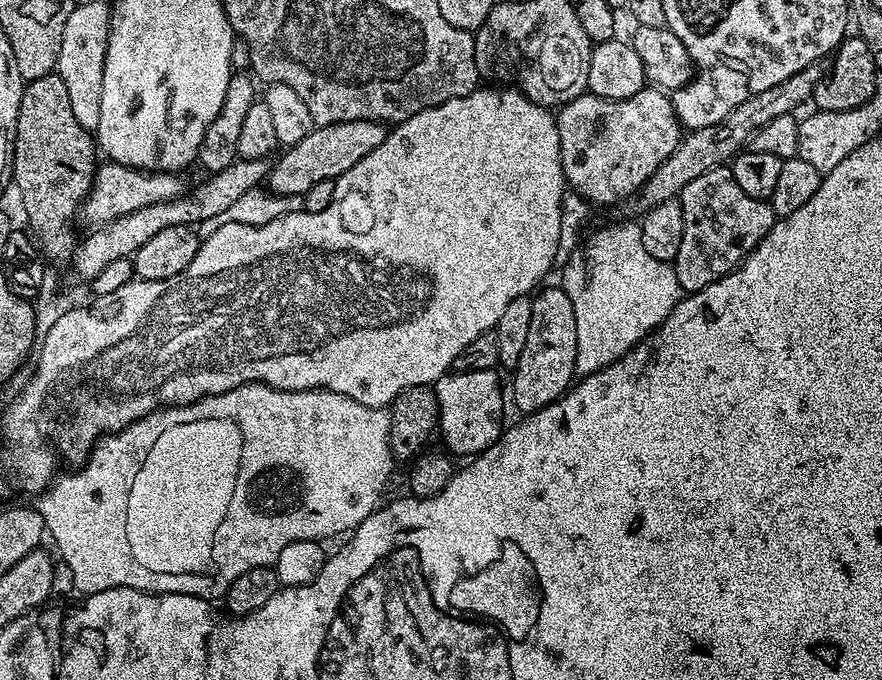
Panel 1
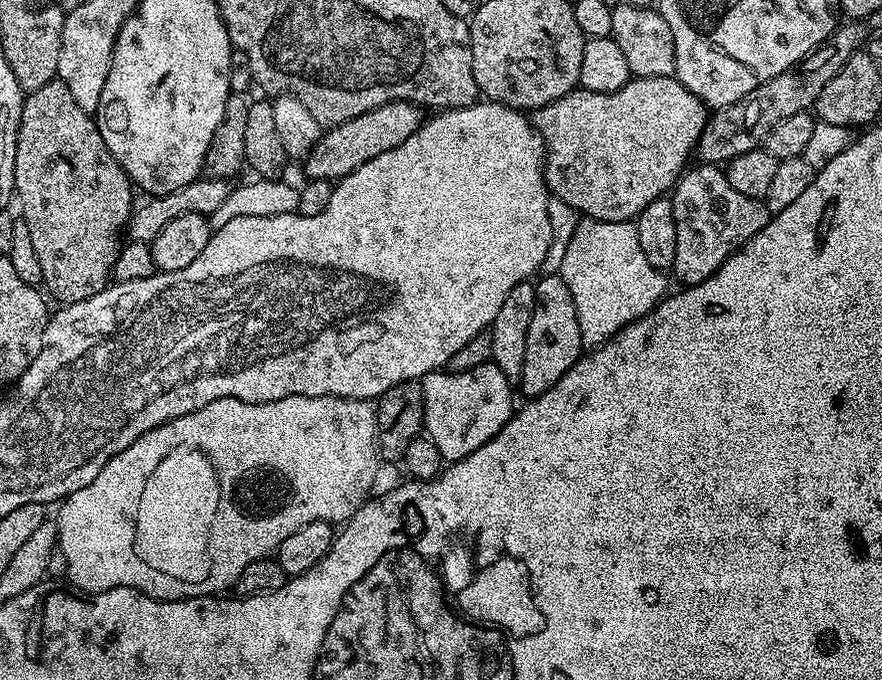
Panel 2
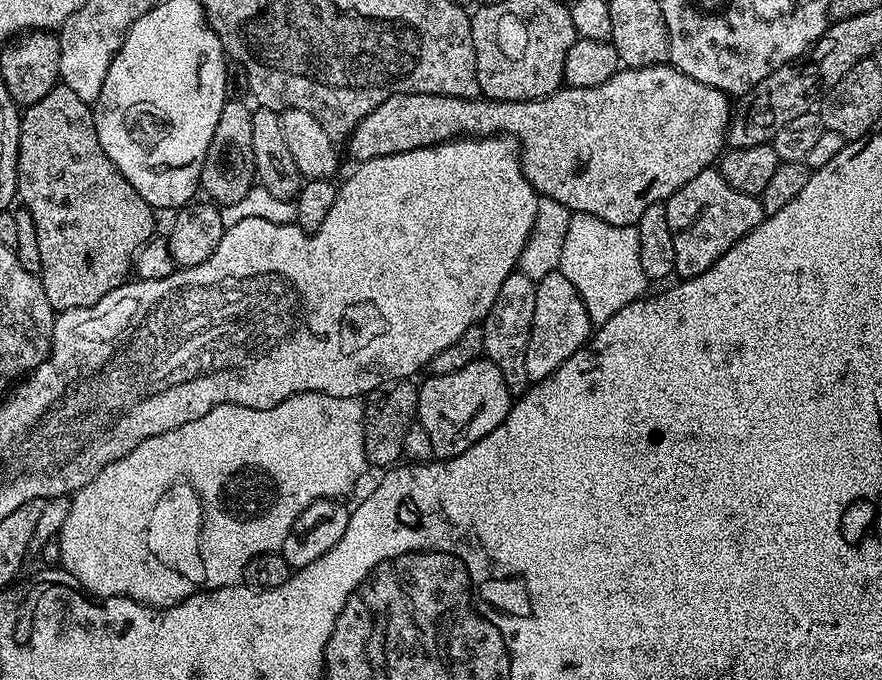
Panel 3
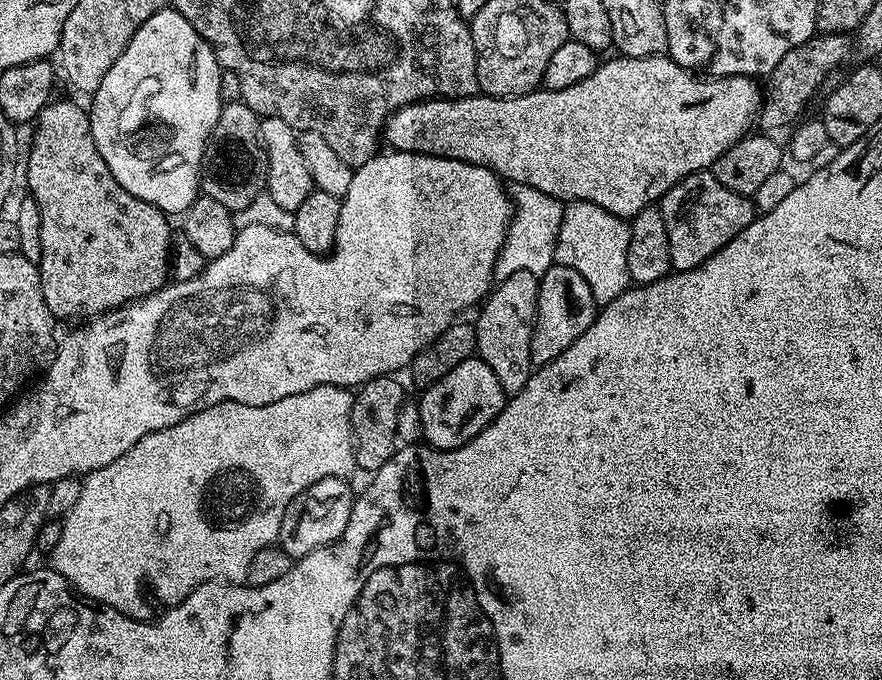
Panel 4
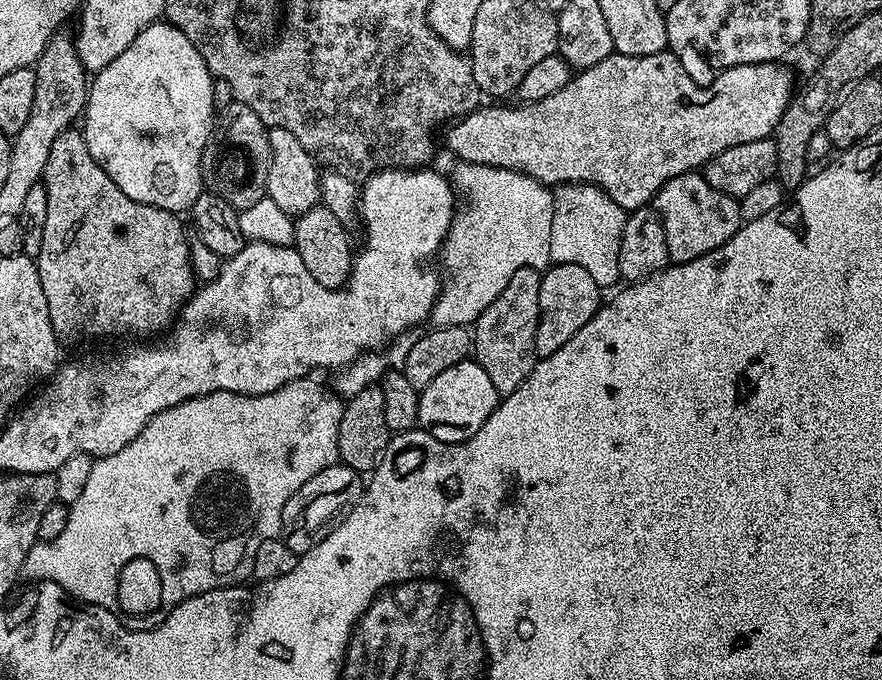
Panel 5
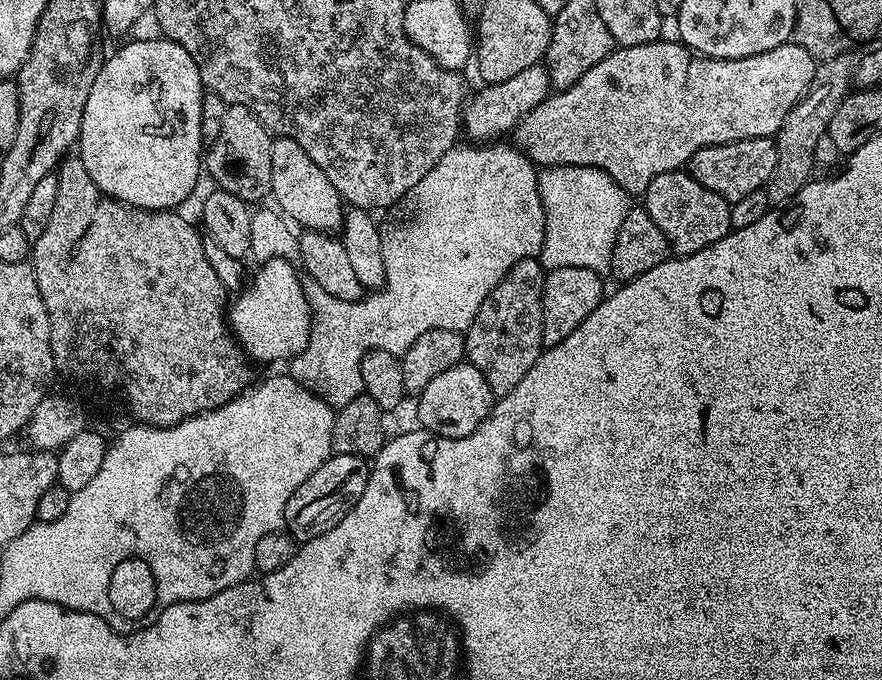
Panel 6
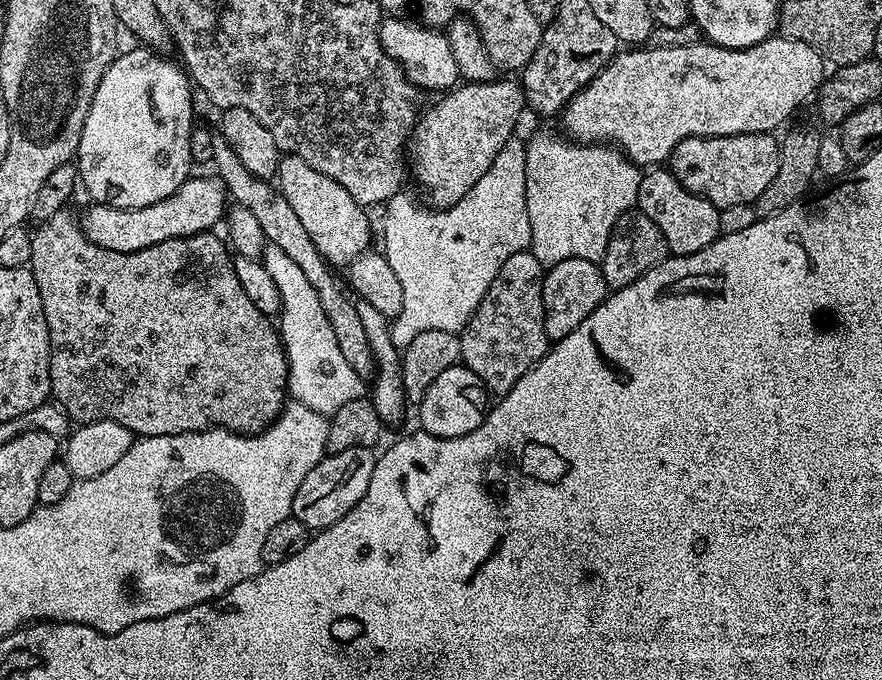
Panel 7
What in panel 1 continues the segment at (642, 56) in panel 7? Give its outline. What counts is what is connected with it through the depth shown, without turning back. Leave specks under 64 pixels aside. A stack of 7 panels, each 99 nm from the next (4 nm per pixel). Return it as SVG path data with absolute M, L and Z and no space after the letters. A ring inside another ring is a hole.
M646 86L638 94L625 100L607 100L601 96L585 94L574 98L555 113L562 170L567 187L576 192L589 205L616 204L619 200L635 197L641 186L674 154L680 145L682 129L671 99L661 89ZM355 120L354 122L338 122L337 124L321 124L313 127L302 142L285 147L279 153L280 161L273 163L272 171L266 184L278 196L304 196L314 182L337 180L350 166L358 166L370 150L382 146L389 129L379 120Z

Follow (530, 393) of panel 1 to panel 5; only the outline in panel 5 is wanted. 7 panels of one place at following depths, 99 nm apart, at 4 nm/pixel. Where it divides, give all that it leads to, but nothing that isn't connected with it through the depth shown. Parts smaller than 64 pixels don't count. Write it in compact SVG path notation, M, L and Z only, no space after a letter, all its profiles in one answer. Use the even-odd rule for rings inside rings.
M552 264L543 269L538 290L538 310L540 321L536 331L536 354L543 358L554 354L554 350L562 350L586 322L600 309L602 289L590 278L586 270L577 264Z

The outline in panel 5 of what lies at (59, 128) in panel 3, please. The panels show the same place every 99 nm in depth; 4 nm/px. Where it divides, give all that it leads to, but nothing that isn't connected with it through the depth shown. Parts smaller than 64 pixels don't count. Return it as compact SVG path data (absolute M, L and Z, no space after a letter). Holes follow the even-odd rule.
M76 130L54 138L42 183L48 199L46 230L42 230L42 250L38 250L34 259L57 337L65 338L71 332L80 331L88 336L137 332L140 335L137 337L144 338L147 332L167 329L198 284L192 273L188 232L180 225L181 217L158 206L134 202L134 198L122 194L114 178L94 162L83 135Z

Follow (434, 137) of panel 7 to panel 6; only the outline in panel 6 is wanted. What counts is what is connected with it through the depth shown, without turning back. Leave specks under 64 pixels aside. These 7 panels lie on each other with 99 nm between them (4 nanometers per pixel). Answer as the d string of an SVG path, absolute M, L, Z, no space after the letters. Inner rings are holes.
M543 63L522 70L522 74L514 74L514 78L506 78L506 82L484 84L481 92L473 91L464 105L462 132L472 142L496 142L507 134L515 133L516 127L550 95L548 69Z

